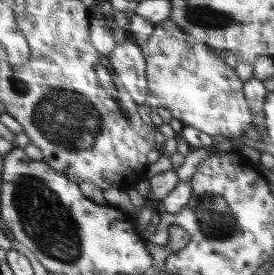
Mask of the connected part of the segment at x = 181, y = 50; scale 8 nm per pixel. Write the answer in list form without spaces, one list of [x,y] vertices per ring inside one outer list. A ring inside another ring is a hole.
[[[167,19],[154,24],[153,32],[141,50],[146,61],[149,93],[160,101],[172,118],[211,137],[238,138],[254,127],[254,116],[244,98],[244,82],[209,45],[192,38]]]

